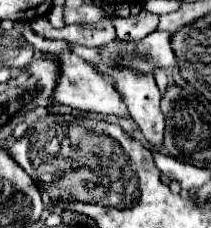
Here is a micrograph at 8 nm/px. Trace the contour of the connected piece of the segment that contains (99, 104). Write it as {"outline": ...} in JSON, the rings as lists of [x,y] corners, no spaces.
{"outline":[[[64,52],[56,58],[62,60],[62,74],[60,74],[60,80],[58,80],[58,86],[56,86],[56,92],[54,92],[54,102],[66,104],[70,108],[78,108],[82,112],[114,114],[114,116],[130,118],[128,110],[126,110],[126,104],[122,102],[120,94],[112,86],[112,82],[108,78],[104,78],[102,74],[98,74],[92,64],[88,64],[86,60],[82,60],[74,52]]]}

